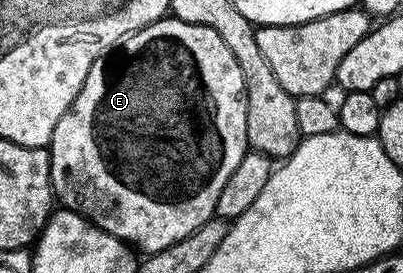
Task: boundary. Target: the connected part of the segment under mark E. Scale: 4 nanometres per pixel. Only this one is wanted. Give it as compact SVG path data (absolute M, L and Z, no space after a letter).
M166 17L131 33L113 51L108 51L95 65L91 65L91 73L87 73L87 81L83 81L83 89L79 89L79 97L63 113L59 125L55 125L53 139L49 142L48 152L51 161L51 185L56 202L66 211L79 213L89 219L99 229L111 233L116 239L124 239L130 247L141 253L152 253L159 249L167 249L167 245L175 245L175 241L183 241L199 225L214 218L219 192L227 185L227 177L235 173L235 165L243 161L249 147L247 141L247 101L245 100L245 82L243 69L239 69L239 61L235 61L231 49L223 42L223 37L215 33L215 29L205 27L201 23L188 23L182 19Z

